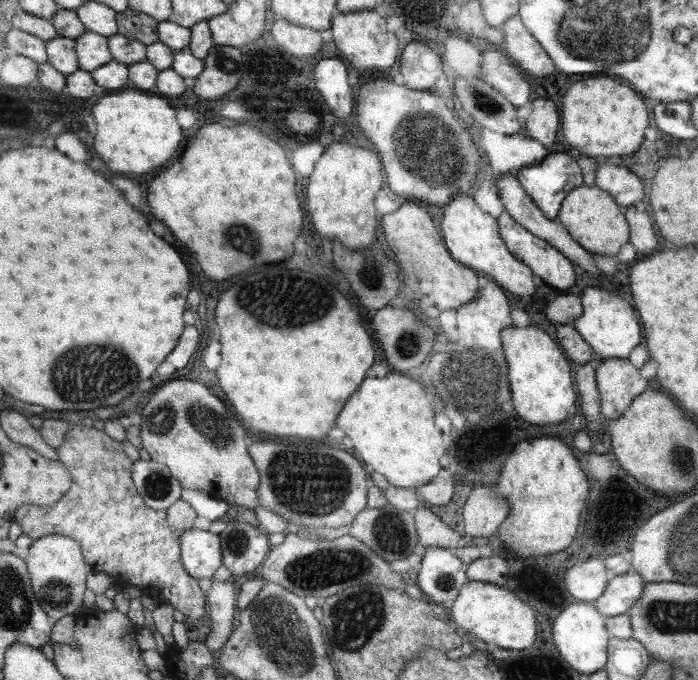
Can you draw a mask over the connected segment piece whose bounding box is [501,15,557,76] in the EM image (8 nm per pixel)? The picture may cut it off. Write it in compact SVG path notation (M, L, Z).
M518 15L510 17L501 27L504 34L506 54L531 76L548 76L555 68L555 62L531 34L523 19Z

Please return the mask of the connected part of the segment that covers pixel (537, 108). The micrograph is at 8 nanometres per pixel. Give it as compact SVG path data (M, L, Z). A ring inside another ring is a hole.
M538 98L526 121L526 136L541 142L547 148L557 148L556 134L560 128L560 114L550 100ZM554 144L554 146L552 146Z

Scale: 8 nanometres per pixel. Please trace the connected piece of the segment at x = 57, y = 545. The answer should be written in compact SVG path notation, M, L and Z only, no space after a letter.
M56 534L34 541L29 550L26 558L28 572L36 600L44 612L56 620L66 615L76 615L77 610L83 605L86 578L90 572L94 572L92 566L86 566L82 548L74 539Z

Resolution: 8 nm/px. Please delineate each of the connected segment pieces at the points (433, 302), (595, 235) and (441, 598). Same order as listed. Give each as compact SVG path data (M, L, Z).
M408 200L396 212L384 215L381 224L392 256L401 268L403 282L414 291L413 301L422 318L433 321L444 310L457 310L476 297L479 292L476 274L472 269L458 264L451 251L446 250L446 243L442 240L438 228L432 224L430 214L422 205L412 204L412 201Z
M596 185L578 186L568 193L556 221L567 227L571 237L590 254L614 256L620 252L622 244L628 242L628 236L631 236L631 232L628 232L629 222L624 220L624 214L620 212L615 198Z
M428 547L423 549L421 569L418 573L418 588L424 596L439 605L449 605L459 596L463 586L468 582L468 566L460 558L454 556L454 551L443 547Z

